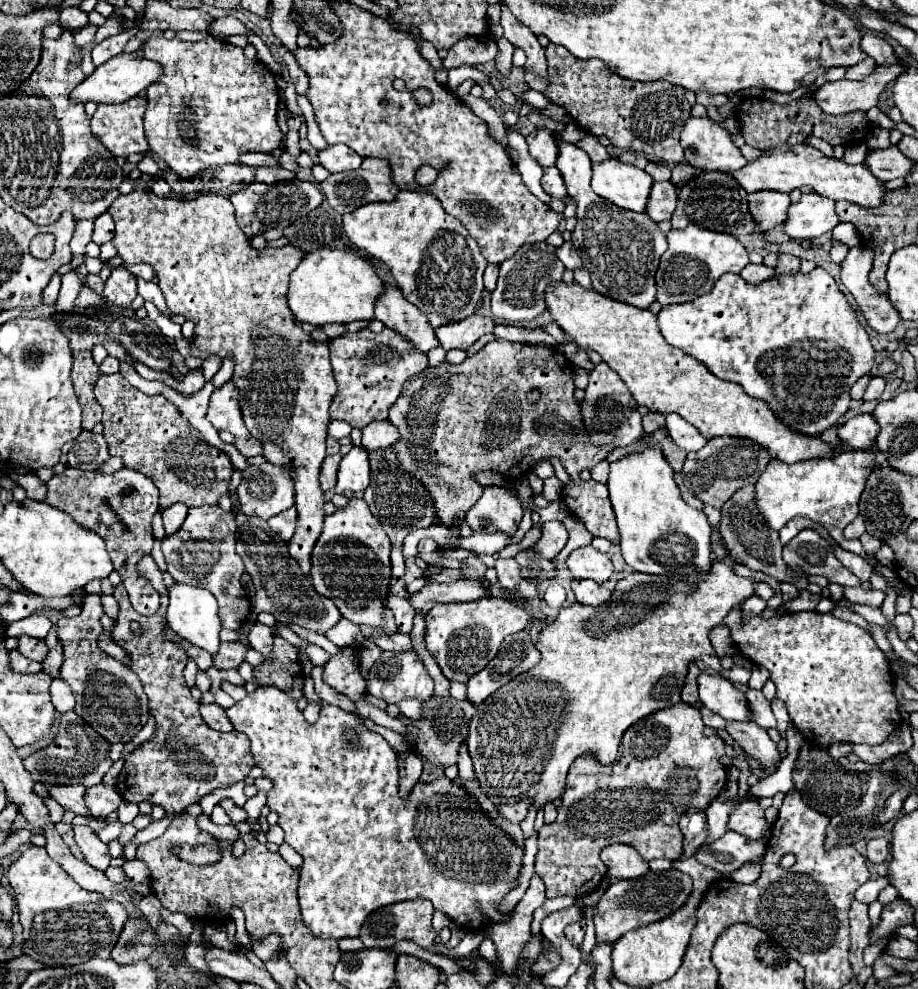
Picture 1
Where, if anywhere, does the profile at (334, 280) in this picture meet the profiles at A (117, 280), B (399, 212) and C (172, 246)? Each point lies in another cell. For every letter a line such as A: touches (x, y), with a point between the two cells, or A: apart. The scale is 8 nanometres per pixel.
A: apart
B: touches (362, 253)
C: touches (286, 293)

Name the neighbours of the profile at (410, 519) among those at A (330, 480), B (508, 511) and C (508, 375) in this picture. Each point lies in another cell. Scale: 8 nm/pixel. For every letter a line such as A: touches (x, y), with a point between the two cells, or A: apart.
A: apart
B: apart
C: touches (418, 479)

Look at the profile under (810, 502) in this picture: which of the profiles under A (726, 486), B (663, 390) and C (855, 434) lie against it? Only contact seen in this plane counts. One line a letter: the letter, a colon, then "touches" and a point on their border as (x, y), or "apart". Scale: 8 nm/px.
A: touches (764, 470)
B: touches (803, 459)
C: touches (857, 449)

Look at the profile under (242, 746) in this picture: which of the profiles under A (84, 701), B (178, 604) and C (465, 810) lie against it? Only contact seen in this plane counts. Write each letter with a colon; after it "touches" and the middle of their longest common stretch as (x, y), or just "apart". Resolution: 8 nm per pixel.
A: touches (142, 687)
B: touches (167, 607)
C: touches (249, 745)

